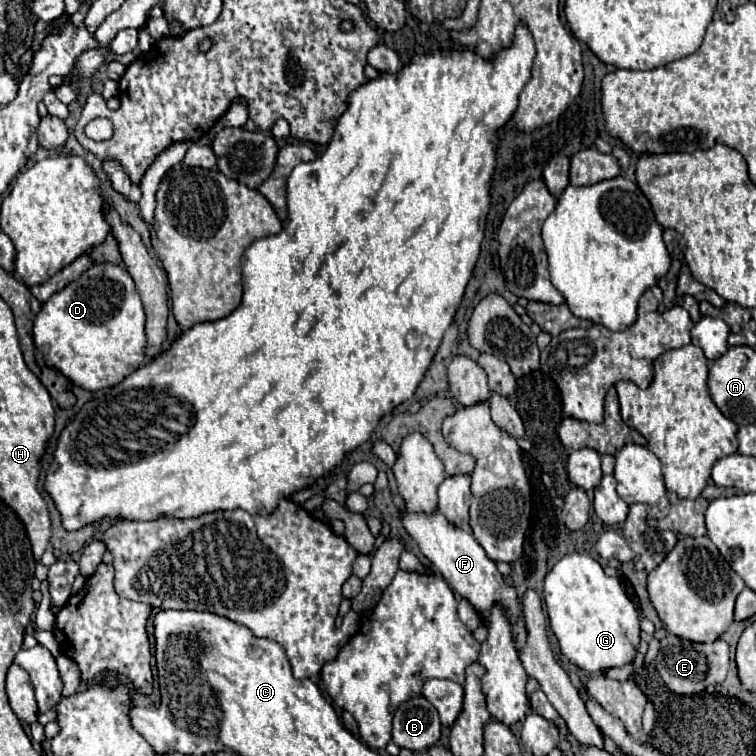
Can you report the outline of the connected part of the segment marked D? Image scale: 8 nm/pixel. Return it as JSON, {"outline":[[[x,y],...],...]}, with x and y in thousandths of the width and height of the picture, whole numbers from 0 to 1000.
{"outline":[[[147,347],[123,349],[102,370],[97,370],[81,386],[70,389],[54,405],[54,415],[49,415],[44,426],[44,450],[49,476],[57,476],[60,481],[83,492],[99,511],[126,519],[163,505],[171,495],[176,495],[176,489],[192,481],[192,407],[173,362]]]}

